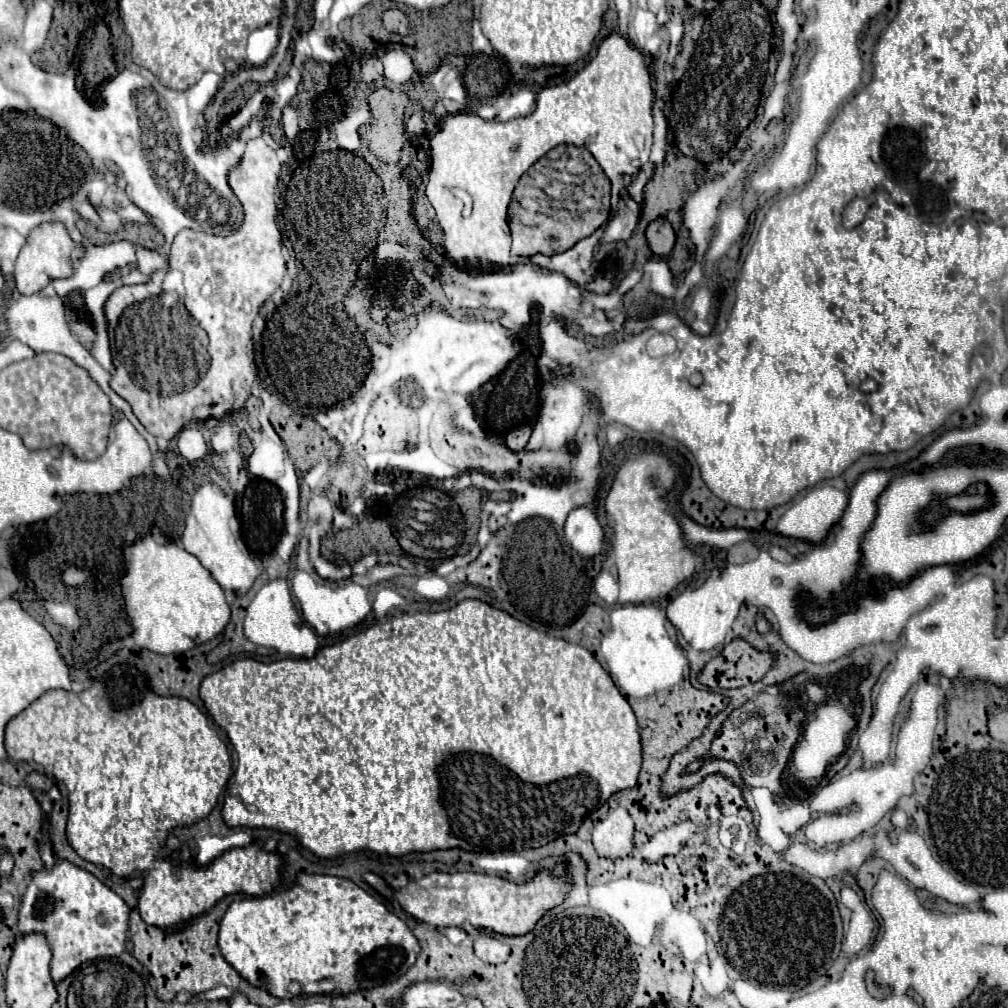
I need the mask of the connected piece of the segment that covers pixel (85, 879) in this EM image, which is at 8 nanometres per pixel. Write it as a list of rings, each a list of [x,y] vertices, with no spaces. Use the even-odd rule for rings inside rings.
[[[65,860],[55,864],[53,870],[33,874],[21,900],[15,936],[19,938],[37,932],[45,934],[53,954],[51,974],[55,982],[61,982],[87,960],[113,958],[127,952],[129,906],[123,904],[123,898],[109,890],[91,872],[85,872]],[[99,916],[105,916],[103,924],[99,922]]]

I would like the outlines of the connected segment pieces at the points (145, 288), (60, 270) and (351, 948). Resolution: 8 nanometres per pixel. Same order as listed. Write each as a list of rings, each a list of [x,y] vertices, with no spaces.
[[[157,271],[148,284],[125,285],[123,288],[117,288],[109,296],[109,300],[105,302],[105,318],[109,327],[108,332],[113,332],[113,326],[117,324],[121,312],[127,306],[141,302],[145,298],[151,298],[151,296],[157,296],[160,293],[161,284],[160,273]]]
[[[45,222],[39,228],[41,232],[31,232],[27,244],[23,246],[17,262],[15,262],[15,284],[21,294],[37,294],[41,292],[51,280],[57,278],[71,278],[73,268],[73,250],[75,242],[69,236],[63,222]]]
[[[301,874],[289,890],[233,902],[221,918],[219,950],[249,984],[265,988],[277,998],[293,998],[295,994],[347,994],[397,980],[407,966],[415,964],[419,942],[401,918],[351,880]]]

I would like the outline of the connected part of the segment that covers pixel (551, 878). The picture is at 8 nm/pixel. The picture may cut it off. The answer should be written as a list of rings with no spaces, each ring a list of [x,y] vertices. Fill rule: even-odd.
[[[435,870],[431,874],[423,874],[417,880],[409,880],[405,888],[395,890],[395,900],[417,920],[435,928],[465,926],[467,922],[477,928],[489,928],[503,936],[523,936],[535,928],[547,910],[563,904],[569,890],[571,878],[567,872],[555,874],[551,870],[539,870],[533,874],[533,878],[517,884],[479,872],[449,874]]]

